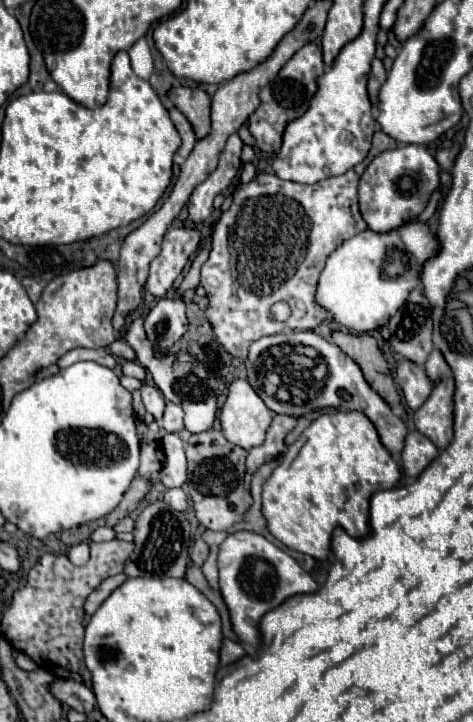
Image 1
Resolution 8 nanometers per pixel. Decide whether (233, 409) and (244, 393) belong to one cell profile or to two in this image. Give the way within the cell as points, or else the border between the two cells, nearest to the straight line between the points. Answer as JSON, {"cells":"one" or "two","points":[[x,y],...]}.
{"cells":"one","points":[[239,401]]}

